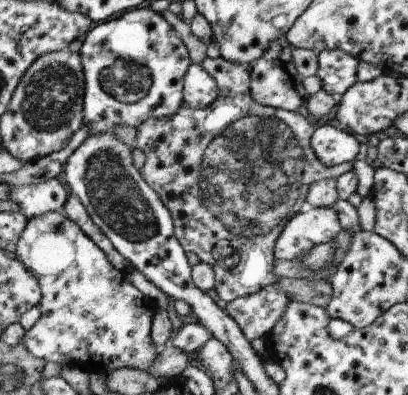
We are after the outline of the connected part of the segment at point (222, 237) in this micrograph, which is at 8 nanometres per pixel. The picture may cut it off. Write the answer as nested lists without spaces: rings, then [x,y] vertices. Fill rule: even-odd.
[[[207,56],[201,63],[209,74],[216,78],[220,86],[220,96],[207,108],[196,109],[187,105],[181,107],[173,117],[165,117],[162,119],[153,119],[145,121],[137,130],[139,131],[137,146],[146,154],[146,163],[142,166],[141,172],[143,178],[153,187],[153,190],[160,194],[161,200],[165,206],[171,211],[172,217],[176,223],[176,235],[180,239],[184,249],[199,255],[201,262],[210,264],[216,272],[215,290],[218,296],[228,304],[231,304],[236,298],[246,297],[261,292],[269,285],[275,285],[278,282],[278,276],[274,273],[274,268],[278,258],[275,254],[277,239],[281,236],[285,225],[301,210],[307,208],[307,198],[310,186],[317,181],[336,178],[352,171],[355,168],[355,161],[346,162],[334,167],[328,167],[313,150],[312,136],[317,127],[311,118],[303,118],[299,112],[286,111],[285,109],[276,109],[273,107],[263,106],[253,98],[251,90],[252,67],[241,63],[234,63],[224,59],[211,58]],[[234,252],[239,254],[239,263],[224,264],[221,261],[224,257],[232,255]]]

